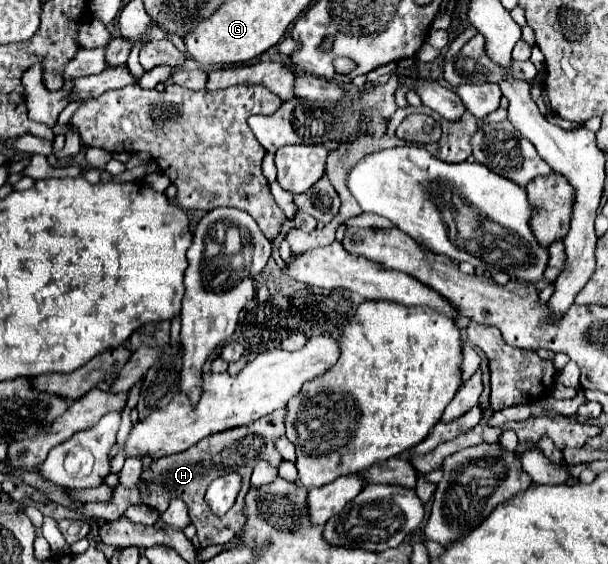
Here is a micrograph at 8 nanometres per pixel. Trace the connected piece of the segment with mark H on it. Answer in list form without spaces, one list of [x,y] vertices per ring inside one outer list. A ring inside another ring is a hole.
[[[278,409],[272,415],[254,421],[252,425],[242,425],[242,427],[236,427],[236,429],[226,429],[226,431],[220,431],[220,433],[212,433],[212,435],[204,437],[202,441],[198,441],[196,445],[192,445],[190,449],[186,449],[182,453],[160,457],[150,467],[150,471],[144,473],[144,477],[150,483],[150,495],[148,497],[140,497],[138,491],[126,489],[118,483],[114,487],[112,503],[86,503],[86,507],[78,513],[82,513],[84,517],[104,517],[108,521],[116,521],[124,515],[128,505],[148,505],[148,507],[156,509],[158,513],[164,513],[168,503],[174,497],[180,497],[188,507],[190,521],[196,527],[196,535],[198,535],[202,547],[228,543],[244,525],[244,497],[246,497],[248,487],[250,487],[252,469],[260,461],[266,461],[272,467],[280,467],[280,463],[282,463],[282,455],[276,449],[276,439],[284,435],[284,413],[286,413],[286,409]],[[230,471],[236,471],[236,473],[242,475],[242,491],[238,493],[238,499],[236,499],[234,507],[224,517],[218,517],[218,515],[212,515],[212,511],[204,503],[204,493],[214,479],[218,479],[218,477],[222,477],[224,473],[230,473]]]

